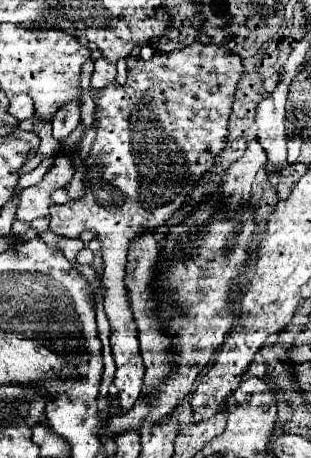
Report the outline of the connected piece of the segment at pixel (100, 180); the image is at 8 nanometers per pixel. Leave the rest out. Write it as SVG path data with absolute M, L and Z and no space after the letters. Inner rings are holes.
M198 41L190 43L182 51L172 51L166 55L156 53L150 61L138 61L136 67L128 71L128 81L124 87L110 85L102 91L98 99L98 131L94 147L86 159L86 195L82 199L68 201L66 205L50 207L50 229L60 237L78 237L86 229L94 229L98 233L98 241L102 245L104 255L104 311L110 321L110 345L116 361L116 377L114 385L120 391L118 397L118 413L130 411L136 399L140 397L142 379L144 379L144 361L138 349L138 331L130 311L130 299L126 291L126 255L130 247L130 239L134 235L142 235L142 231L154 231L184 205L188 195L192 193L198 179L214 169L216 157L224 151L228 143L228 119L234 103L236 85L244 73L242 59L230 53L226 47L202 45Z

